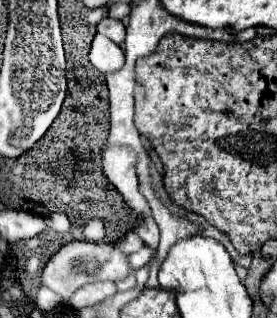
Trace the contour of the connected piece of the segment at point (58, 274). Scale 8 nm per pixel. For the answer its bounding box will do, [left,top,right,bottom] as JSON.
[41,242,131,302]

